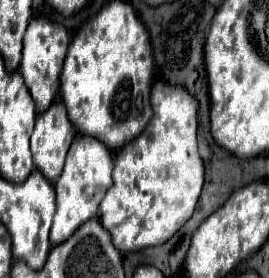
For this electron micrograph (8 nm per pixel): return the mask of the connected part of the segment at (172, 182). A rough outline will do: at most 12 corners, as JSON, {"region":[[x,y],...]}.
{"region":[[156,82],[100,222],[122,254],[170,240],[204,184],[196,98]]}

